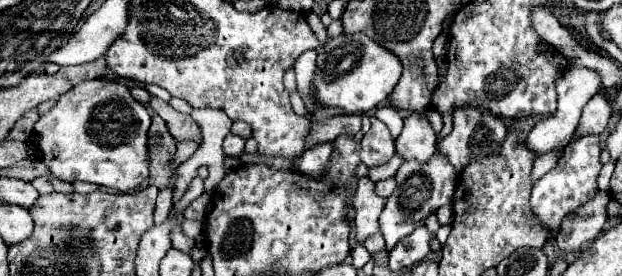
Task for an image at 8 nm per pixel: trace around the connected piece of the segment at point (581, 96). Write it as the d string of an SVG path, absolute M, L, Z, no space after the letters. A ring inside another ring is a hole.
M568 67L564 69L558 79L556 79L556 87L558 87L558 111L556 115L540 121L534 125L534 129L530 131L528 139L526 139L526 145L538 153L538 155L544 155L564 143L570 141L570 137L576 133L576 127L580 123L580 113L584 109L584 105L602 89L602 79L596 71L592 69L586 69L586 67Z

